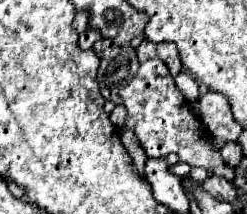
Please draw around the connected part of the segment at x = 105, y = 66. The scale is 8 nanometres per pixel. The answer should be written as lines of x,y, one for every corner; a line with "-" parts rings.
106,38
98,40
92,48
100,58
98,82
100,82
102,96
106,100
112,100
114,104
120,104
118,90
136,74
140,66
136,58
136,50
130,44
118,46

